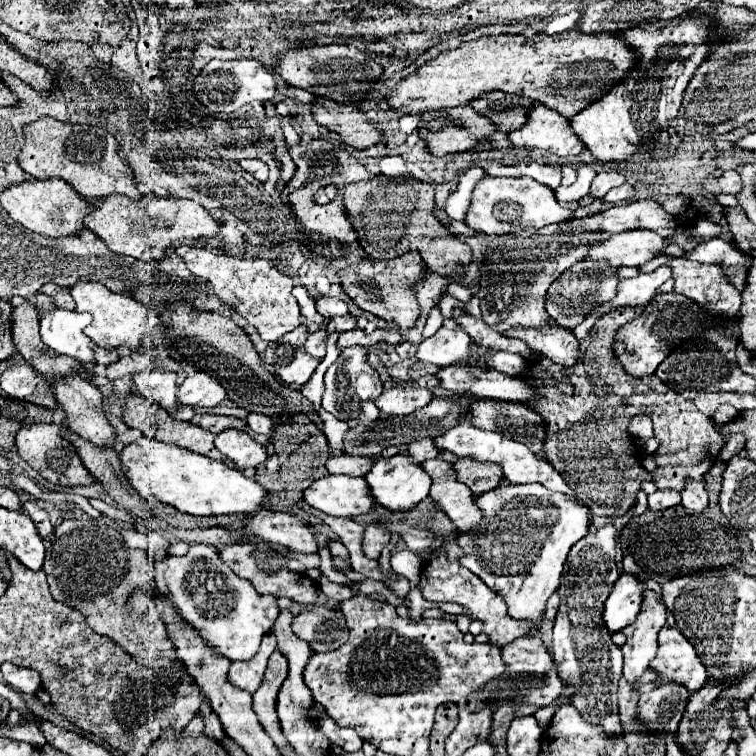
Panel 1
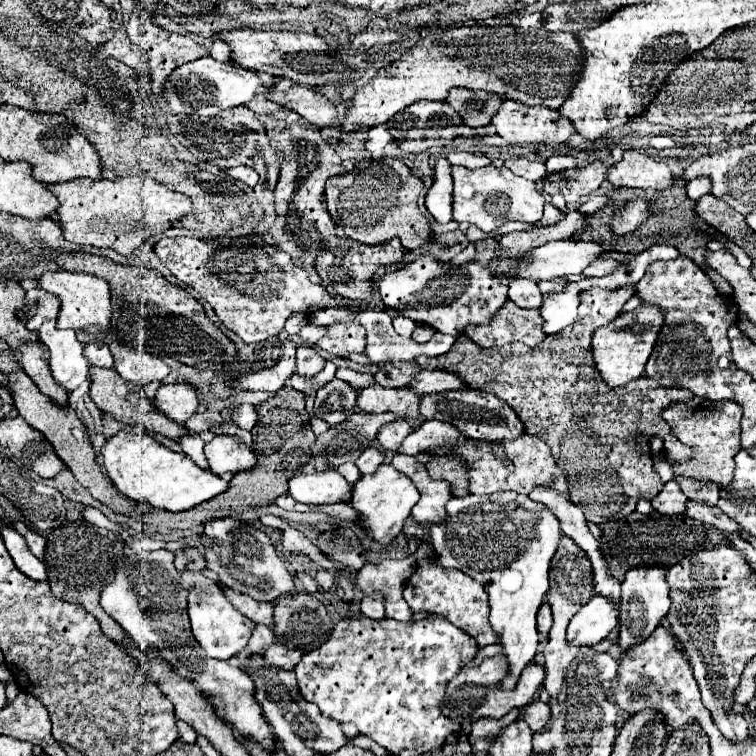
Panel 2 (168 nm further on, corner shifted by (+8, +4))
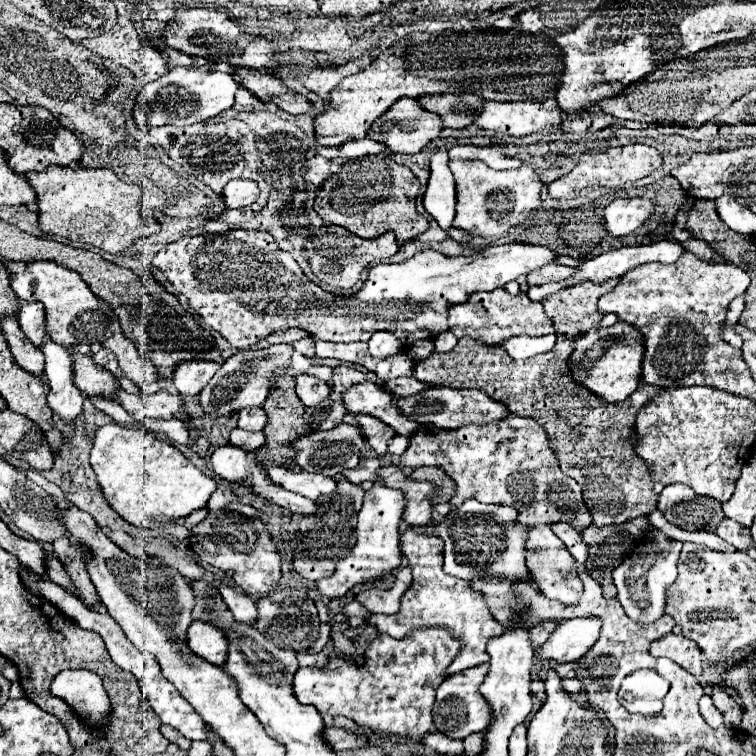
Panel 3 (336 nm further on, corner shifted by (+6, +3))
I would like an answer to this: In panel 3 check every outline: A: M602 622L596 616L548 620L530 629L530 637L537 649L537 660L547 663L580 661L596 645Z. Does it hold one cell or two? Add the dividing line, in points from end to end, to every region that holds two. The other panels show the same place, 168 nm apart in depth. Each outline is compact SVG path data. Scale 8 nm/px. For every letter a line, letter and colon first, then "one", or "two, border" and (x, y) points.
A: two, border (559, 621), (547, 640), (537, 649)

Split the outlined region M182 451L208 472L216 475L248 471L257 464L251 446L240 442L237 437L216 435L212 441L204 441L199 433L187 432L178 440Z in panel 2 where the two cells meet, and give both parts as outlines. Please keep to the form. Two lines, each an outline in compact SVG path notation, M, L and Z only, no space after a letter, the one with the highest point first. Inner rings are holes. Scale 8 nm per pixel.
M188 431L187 435L182 436L178 441L182 445L181 448L185 455L188 455L188 457L190 457L198 467L201 467L201 469L211 472L204 453L204 446L206 446L207 442L200 437L199 433Z
M216 435L204 446L204 453L211 472L219 476L248 471L257 464L251 446L230 435Z

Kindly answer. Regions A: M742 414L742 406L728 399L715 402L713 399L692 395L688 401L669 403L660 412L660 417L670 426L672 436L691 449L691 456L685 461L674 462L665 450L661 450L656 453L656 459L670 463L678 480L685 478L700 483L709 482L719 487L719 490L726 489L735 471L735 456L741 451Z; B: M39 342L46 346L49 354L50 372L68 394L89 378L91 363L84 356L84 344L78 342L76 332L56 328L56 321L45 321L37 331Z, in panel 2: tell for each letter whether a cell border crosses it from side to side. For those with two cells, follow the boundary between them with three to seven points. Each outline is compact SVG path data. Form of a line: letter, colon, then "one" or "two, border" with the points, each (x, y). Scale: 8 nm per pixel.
A: one
B: one

